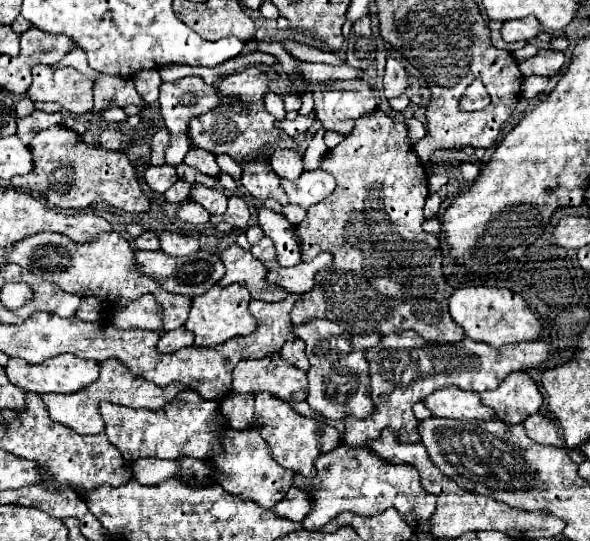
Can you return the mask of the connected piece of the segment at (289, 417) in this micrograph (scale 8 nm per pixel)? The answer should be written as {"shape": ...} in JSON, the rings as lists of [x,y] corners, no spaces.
{"shape":[[[270,393],[256,395],[254,429],[266,439],[276,463],[280,463],[284,469],[290,469],[294,473],[302,473],[308,479],[316,477],[314,461],[320,457],[320,453],[328,453],[340,445],[340,433],[336,427],[328,425],[326,421],[300,417],[286,401]]]}

